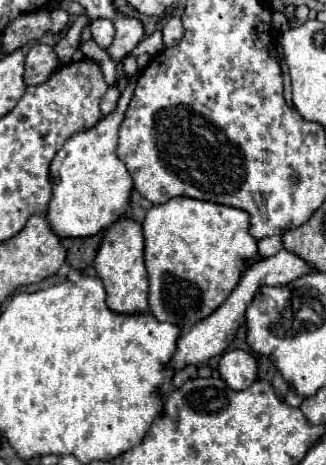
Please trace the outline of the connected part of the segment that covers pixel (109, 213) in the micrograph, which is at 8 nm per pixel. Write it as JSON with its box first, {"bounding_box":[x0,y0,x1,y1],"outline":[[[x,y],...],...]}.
{"bounding_box":[47,77,138,237],"outline":[[[138,77],[131,80],[117,103],[117,109],[105,115],[95,127],[69,137],[51,163],[53,197],[47,207],[47,219],[59,237],[91,237],[107,229],[131,211],[133,177],[117,157],[119,127],[125,119]]]}

